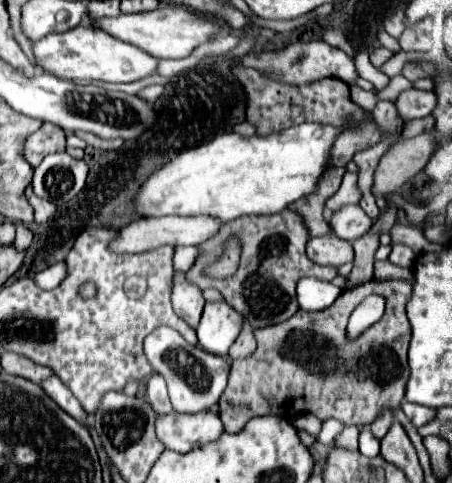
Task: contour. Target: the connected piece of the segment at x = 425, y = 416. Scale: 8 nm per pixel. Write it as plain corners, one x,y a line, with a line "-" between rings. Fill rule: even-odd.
402,403
402,411
406,413
406,417
412,421
412,425
416,429
426,425
436,415
436,411
432,411
432,407
424,407
424,405
416,405
416,403

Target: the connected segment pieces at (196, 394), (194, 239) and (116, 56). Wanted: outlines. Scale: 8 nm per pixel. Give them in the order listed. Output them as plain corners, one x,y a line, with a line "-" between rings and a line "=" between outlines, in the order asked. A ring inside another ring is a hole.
158,327
144,339
144,353
152,363
154,371
166,379
170,401
176,413
208,411
218,403
226,387
228,369
230,369
226,359
206,353
198,345
190,345
178,331
168,327
=
144,217
138,221
132,221
130,225
120,229
120,237
112,241
112,251
116,253
140,253
146,249
154,249
160,245
198,245
206,239
214,237
224,223
218,221
218,217
=
78,25
64,33
50,33
48,37
34,43
34,55
42,71
62,79
88,79
88,81
96,79
108,83
130,83
154,75
158,69
156,57
92,25

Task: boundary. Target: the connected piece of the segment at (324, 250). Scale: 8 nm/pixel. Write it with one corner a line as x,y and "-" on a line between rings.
334,233
312,237
306,245
306,255
320,265
344,265
354,259
352,245

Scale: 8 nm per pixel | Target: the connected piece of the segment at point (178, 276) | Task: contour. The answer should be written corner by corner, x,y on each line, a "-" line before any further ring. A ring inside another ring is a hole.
184,271
174,273
174,289
172,289
172,305
178,317
182,317
188,325
196,327
204,309
202,289
186,279

